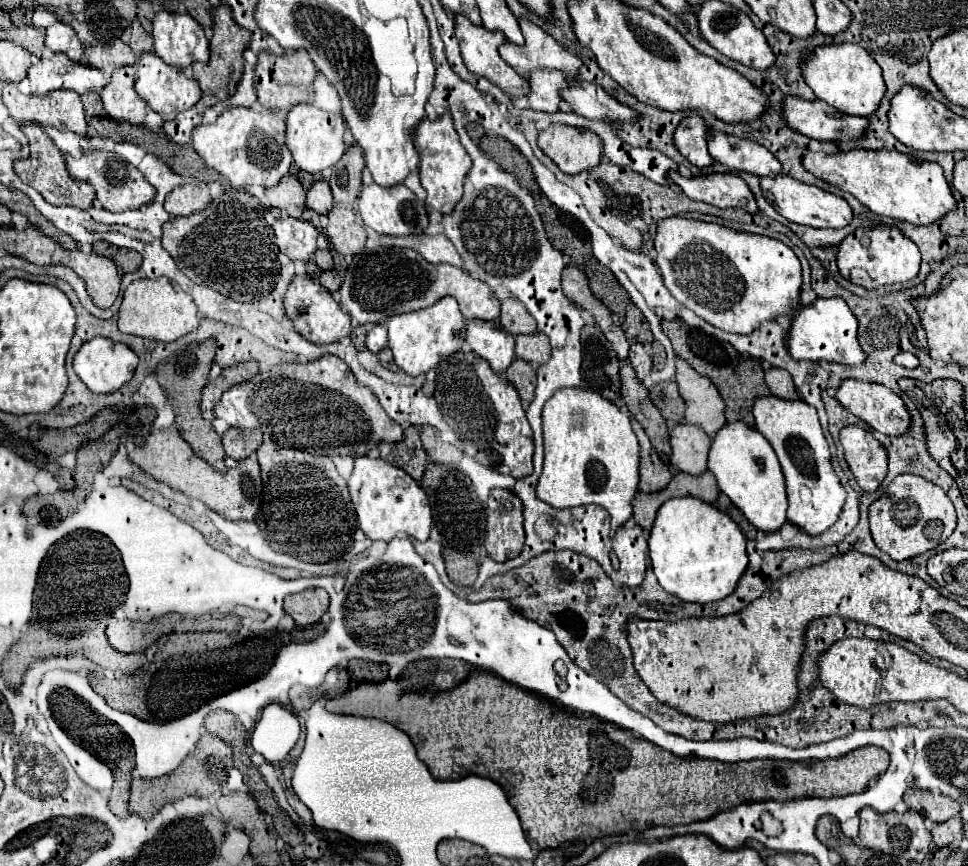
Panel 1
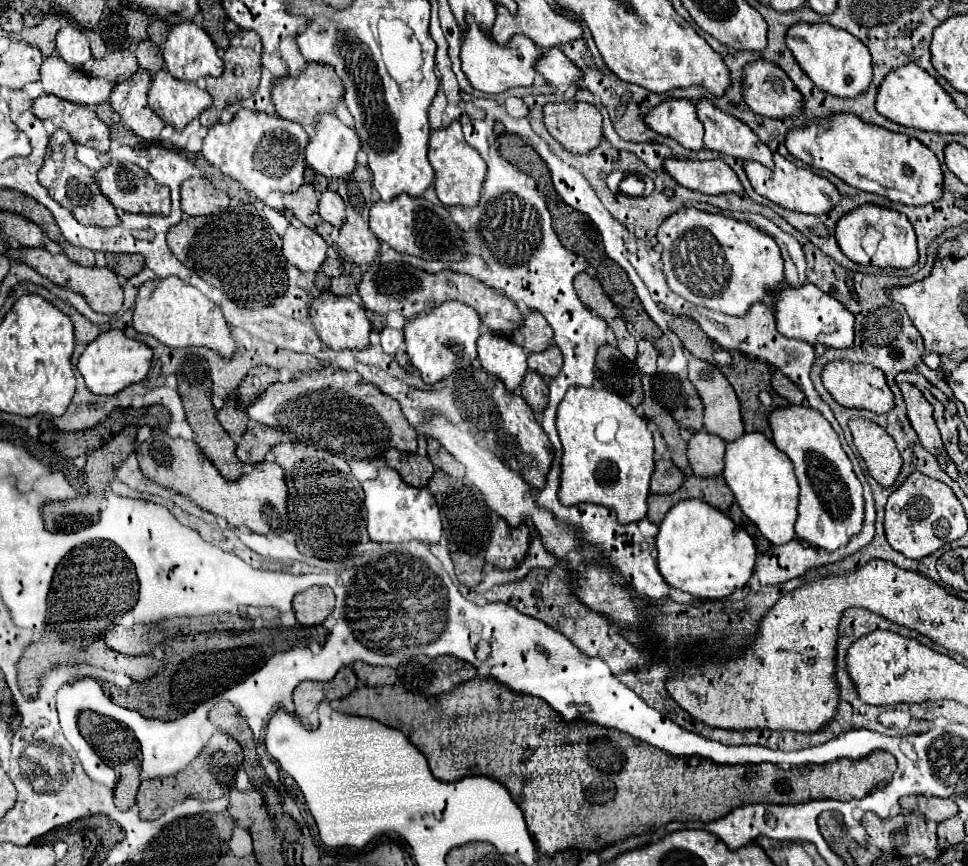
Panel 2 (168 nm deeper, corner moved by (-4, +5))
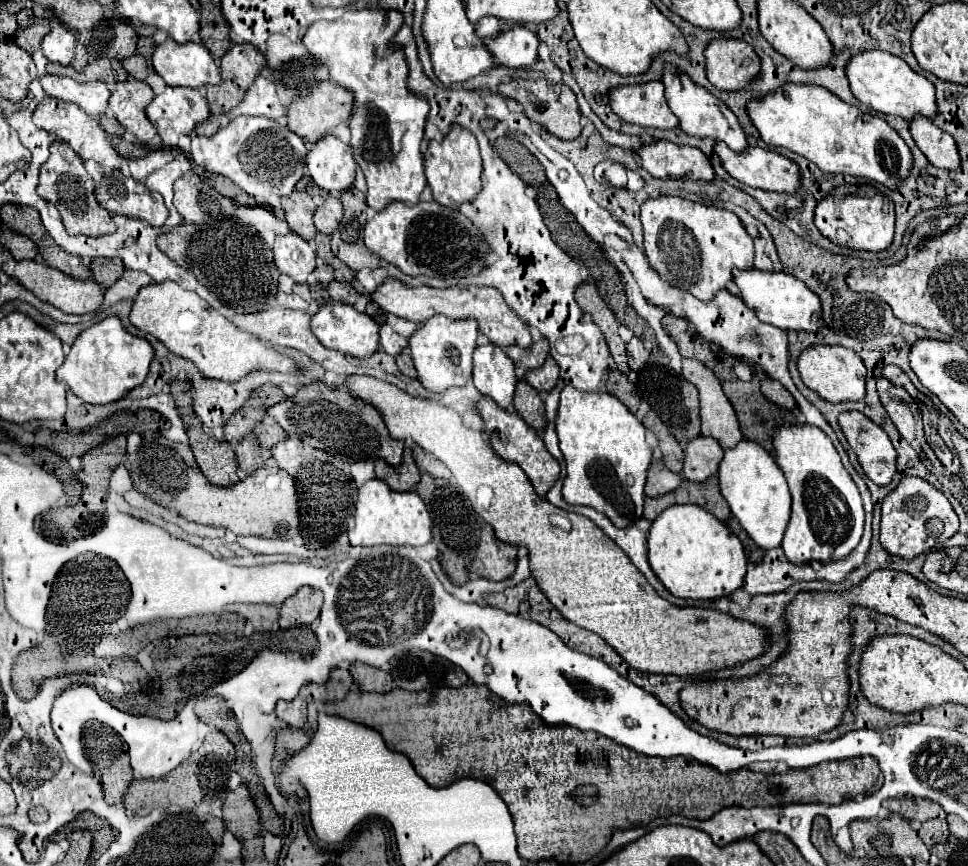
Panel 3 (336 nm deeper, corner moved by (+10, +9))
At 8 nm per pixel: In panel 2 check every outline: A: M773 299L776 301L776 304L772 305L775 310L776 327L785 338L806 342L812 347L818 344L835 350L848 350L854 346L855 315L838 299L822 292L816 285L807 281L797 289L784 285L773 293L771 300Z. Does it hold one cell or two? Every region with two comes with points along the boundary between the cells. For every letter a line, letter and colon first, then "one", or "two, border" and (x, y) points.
A: one

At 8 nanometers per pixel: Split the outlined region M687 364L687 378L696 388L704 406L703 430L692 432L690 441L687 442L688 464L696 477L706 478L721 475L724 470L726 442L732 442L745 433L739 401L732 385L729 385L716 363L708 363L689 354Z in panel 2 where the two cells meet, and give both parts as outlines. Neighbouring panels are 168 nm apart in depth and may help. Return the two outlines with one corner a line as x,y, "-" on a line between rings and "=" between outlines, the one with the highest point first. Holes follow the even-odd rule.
689,354
687,364
687,378
696,388
704,406
703,430
718,435
724,442
732,442
740,438
745,433
745,428
741,418
739,401
732,385
729,385
728,380
719,371
719,366
716,363
702,361
702,359
696,358
692,354
=
706,430
692,432
687,442
686,456
696,477
721,475
724,470
726,442

